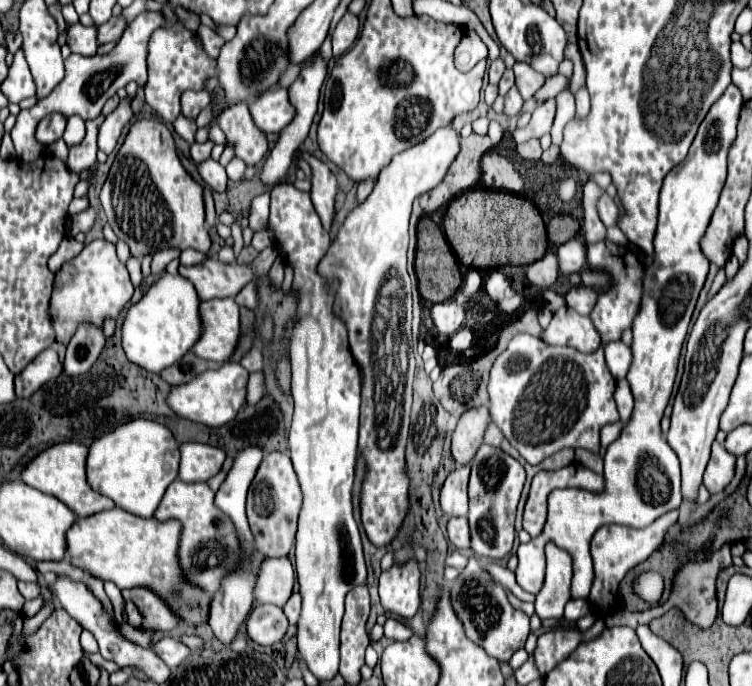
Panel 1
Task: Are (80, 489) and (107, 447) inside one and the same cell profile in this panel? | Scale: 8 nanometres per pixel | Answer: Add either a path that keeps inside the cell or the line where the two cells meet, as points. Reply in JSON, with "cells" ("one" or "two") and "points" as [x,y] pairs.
{"cells":"two","points":[[88,448],[87,481],[95,491],[110,497],[116,503],[116,506]]}

